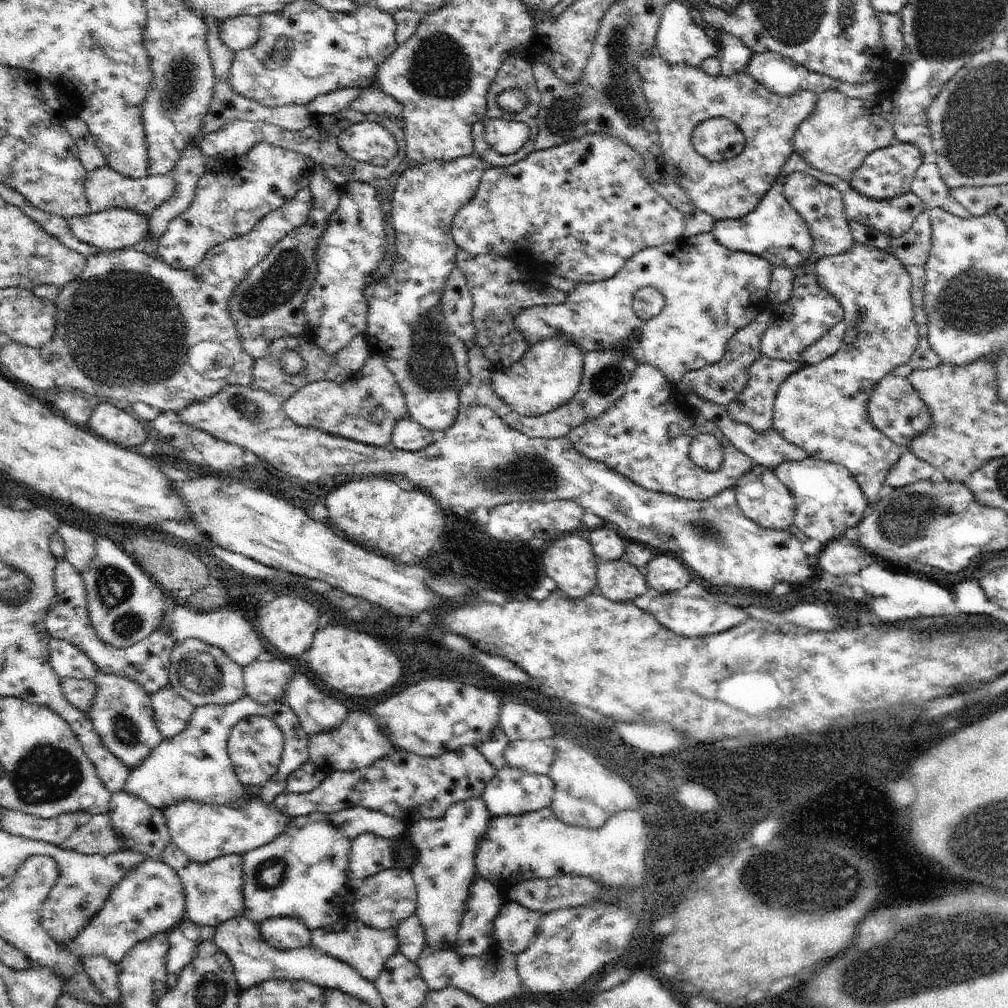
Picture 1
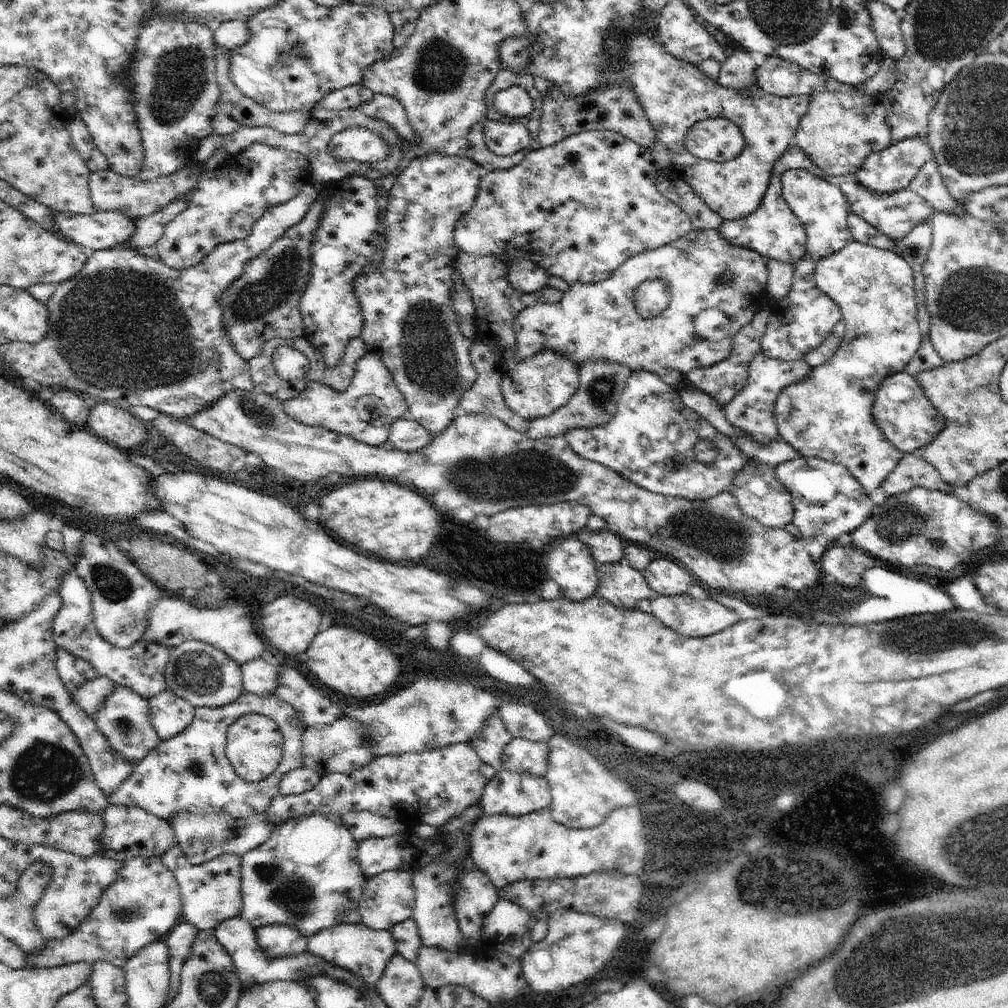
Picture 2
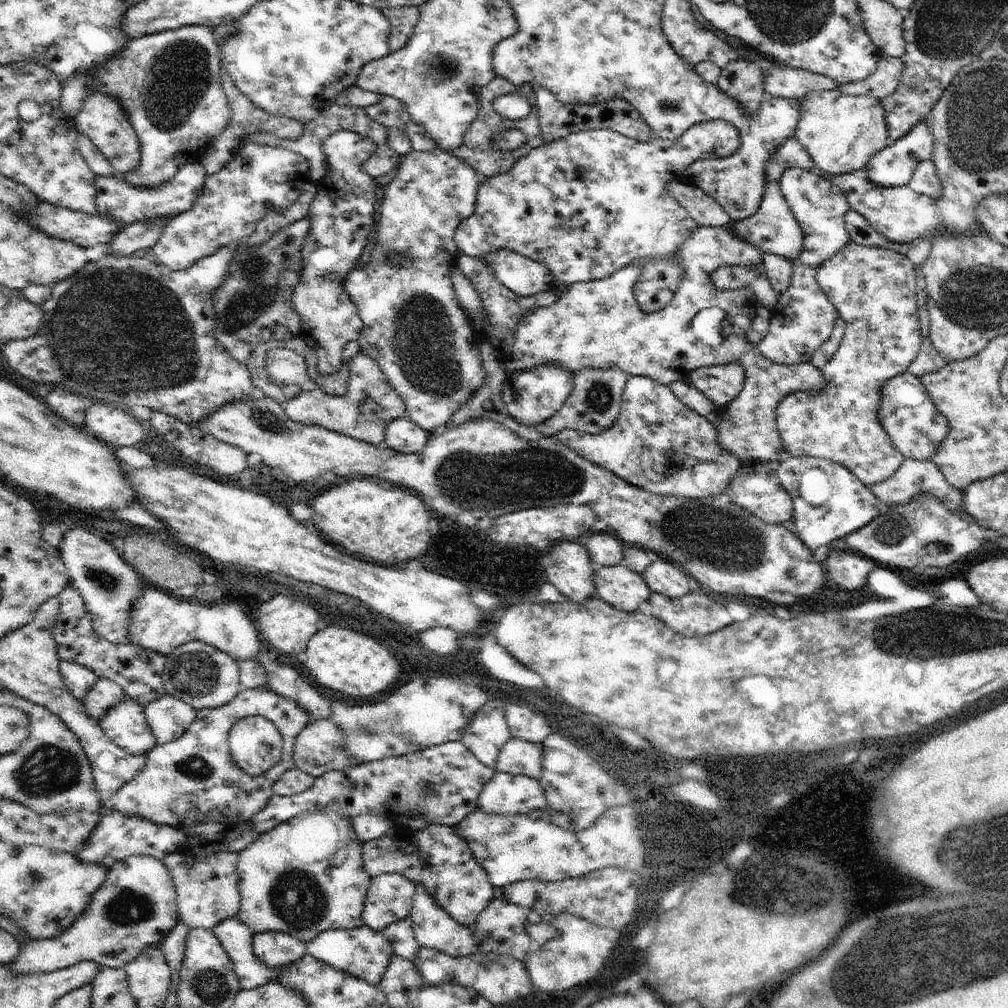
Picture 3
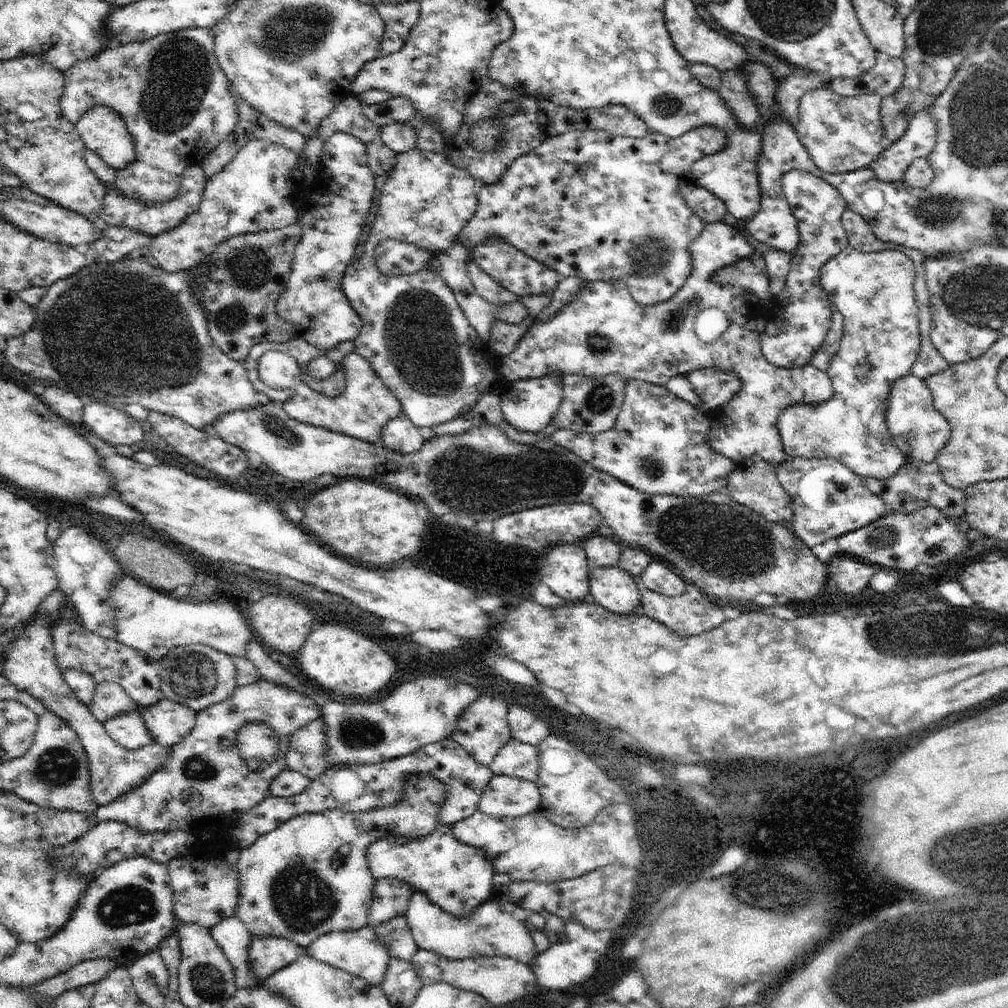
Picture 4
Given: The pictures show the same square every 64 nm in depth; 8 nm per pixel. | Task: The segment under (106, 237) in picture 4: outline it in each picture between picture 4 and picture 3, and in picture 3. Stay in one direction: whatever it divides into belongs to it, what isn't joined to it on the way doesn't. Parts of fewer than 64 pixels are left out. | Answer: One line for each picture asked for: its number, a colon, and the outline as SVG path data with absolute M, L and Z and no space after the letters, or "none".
3: M149 222L149 224L133 224L133 226L125 226L117 238L113 238L107 244L107 256L119 256L119 258L127 258L137 250L143 248L151 248L157 244L157 240L161 238L165 222Z

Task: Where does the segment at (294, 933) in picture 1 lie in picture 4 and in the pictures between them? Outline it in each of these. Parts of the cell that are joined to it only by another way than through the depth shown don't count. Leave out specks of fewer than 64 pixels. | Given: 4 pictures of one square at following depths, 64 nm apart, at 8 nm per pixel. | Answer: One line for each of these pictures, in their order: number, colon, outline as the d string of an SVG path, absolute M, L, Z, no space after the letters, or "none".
2: M265 926L255 930L257 946L263 950L263 954L269 956L269 960L277 958L293 958L307 952L309 938L301 936L297 930L289 926Z
3: M283 932L253 934L253 954L255 958L259 958L261 964L265 964L271 970L285 968L303 958L307 954L305 946L305 942Z
4: M253 938L249 946L249 974L257 978L261 984L279 972L281 968L289 966L301 952L299 946L279 938Z

